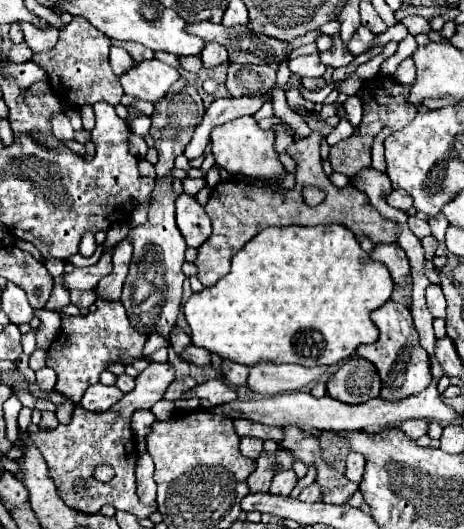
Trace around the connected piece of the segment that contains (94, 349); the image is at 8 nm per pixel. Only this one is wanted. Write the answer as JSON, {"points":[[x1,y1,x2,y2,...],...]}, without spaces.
{"points":[[96,299,96,311,87,315,62,315,62,329,56,341,48,349,46,367,54,369,58,379,54,391,60,391,66,395,74,405,80,403,84,391,98,383,100,373,110,363,122,363,132,365,132,361,142,357,142,349,146,345,146,339,142,333,136,333,132,329,128,315,124,313,124,305,120,301,110,299]]}

